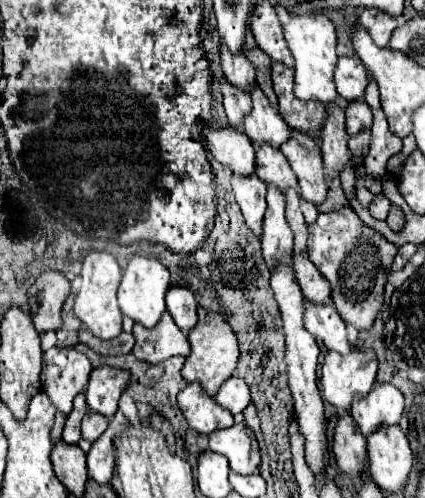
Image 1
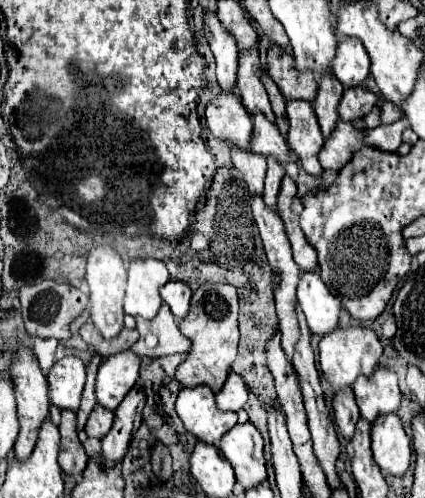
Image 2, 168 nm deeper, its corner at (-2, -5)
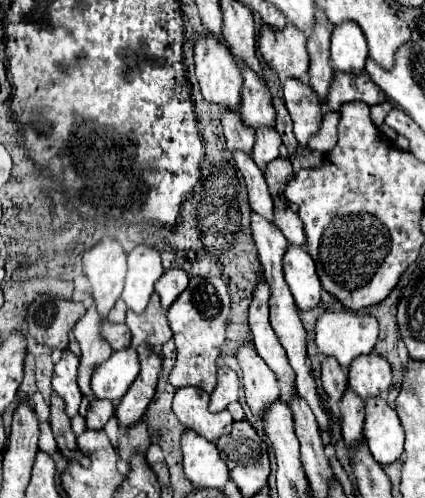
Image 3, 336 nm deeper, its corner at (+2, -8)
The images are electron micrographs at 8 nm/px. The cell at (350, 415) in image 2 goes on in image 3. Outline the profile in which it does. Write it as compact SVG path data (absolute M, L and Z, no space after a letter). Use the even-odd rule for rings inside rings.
M333 356L321 358L321 386L329 398L331 404L337 404L345 392L347 384L347 372L333 360Z

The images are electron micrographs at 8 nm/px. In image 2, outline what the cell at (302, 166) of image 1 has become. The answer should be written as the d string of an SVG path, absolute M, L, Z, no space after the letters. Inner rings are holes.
M289 101L287 119L289 119L289 133L287 133L289 149L295 151L307 175L321 177L323 167L319 165L319 151L325 141L319 131L313 105L305 101Z

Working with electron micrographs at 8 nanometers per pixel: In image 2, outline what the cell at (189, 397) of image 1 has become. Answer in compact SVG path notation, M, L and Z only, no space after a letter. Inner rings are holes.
M207 385L181 389L175 411L185 429L209 445L219 445L219 439L237 425L237 413L217 409L215 395Z

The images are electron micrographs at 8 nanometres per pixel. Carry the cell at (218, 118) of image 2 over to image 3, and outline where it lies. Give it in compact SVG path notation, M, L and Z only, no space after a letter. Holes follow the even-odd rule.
M209 32L201 34L195 42L195 76L199 80L201 92L205 100L219 104L221 108L237 108L241 102L241 66L229 52L229 46L225 40L217 40L215 36L209 36Z

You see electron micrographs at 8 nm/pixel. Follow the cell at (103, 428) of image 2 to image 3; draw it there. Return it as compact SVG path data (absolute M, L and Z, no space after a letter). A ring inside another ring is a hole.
M91 400L89 410L87 410L87 428L103 428L107 420L113 416L115 408L111 400Z

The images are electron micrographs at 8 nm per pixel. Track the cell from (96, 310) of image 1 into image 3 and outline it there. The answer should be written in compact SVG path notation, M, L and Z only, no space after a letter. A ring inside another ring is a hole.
M105 236L83 254L83 272L91 282L93 300L103 318L121 296L127 272L125 262L127 256L123 246L111 236Z

